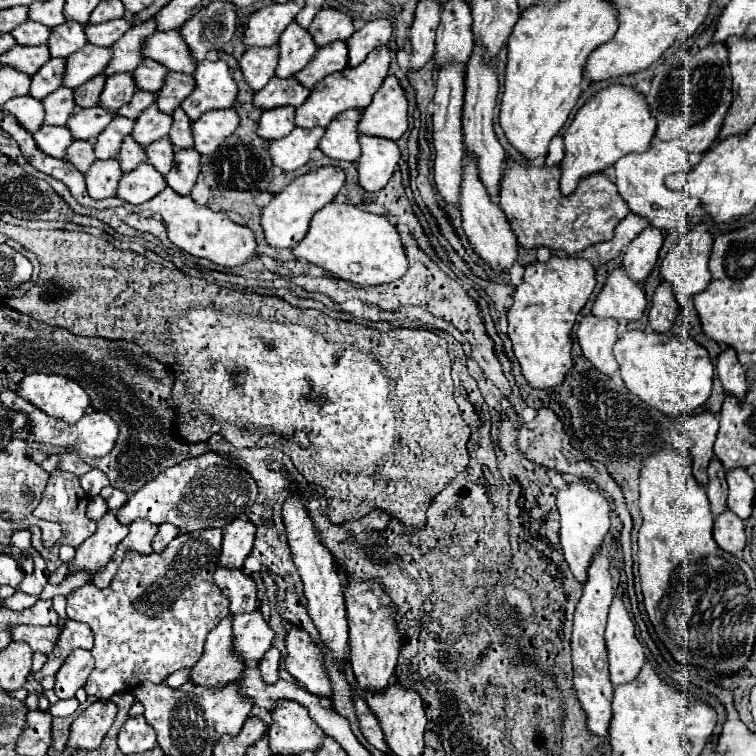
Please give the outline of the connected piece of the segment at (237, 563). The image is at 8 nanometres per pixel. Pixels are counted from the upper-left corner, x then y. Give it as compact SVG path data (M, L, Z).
M235 519L223 529L223 547L221 547L221 557L219 565L223 567L243 567L243 561L253 549L253 539L255 539L257 527L249 519Z

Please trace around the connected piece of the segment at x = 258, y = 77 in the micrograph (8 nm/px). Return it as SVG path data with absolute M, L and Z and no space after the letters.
M279 45L273 47L249 47L241 57L239 65L251 89L263 89L269 79L275 77L275 67L279 63Z

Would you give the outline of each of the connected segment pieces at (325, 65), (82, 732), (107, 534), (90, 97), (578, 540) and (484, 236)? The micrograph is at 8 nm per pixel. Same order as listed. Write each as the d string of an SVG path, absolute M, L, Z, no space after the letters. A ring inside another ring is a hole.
M333 41L331 45L321 47L319 53L315 55L315 61L311 61L311 65L301 69L295 77L305 87L313 89L323 77L327 77L335 71L343 71L347 67L347 63L349 63L347 43L345 41Z
M95 701L91 703L71 725L71 741L67 747L75 749L96 749L113 725L113 715L117 713L115 703Z
M105 513L99 521L97 521L97 531L83 543L77 547L75 559L69 567L69 571L79 571L85 569L91 575L101 569L115 553L117 543L129 533L129 525L119 523L115 513Z
M99 75L75 89L75 101L79 101L79 107L97 107L99 105L99 97L103 93L105 79L107 77Z
M575 479L575 481L567 483L565 489L557 491L557 509L559 509L559 515L561 515L559 537L561 537L561 547L563 547L565 561L569 563L577 581L583 583L587 579L587 567L591 565L593 551L597 547L601 547L601 541L603 541L605 533L609 531L611 503L601 491L597 491L597 485L593 481Z
M471 153L465 155L465 161L463 161L463 181L461 181L459 209L461 209L461 215L463 215L463 229L469 237L475 253L483 261L487 261L495 271L507 273L509 267L517 259L517 237L511 233L511 227L509 227L509 221L507 221L507 215L503 213L503 209L495 201L491 201L487 187L479 179L479 169L475 167L475 157L471 157Z

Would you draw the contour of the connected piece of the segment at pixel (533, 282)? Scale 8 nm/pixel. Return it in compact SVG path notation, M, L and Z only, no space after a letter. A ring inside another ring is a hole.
M551 255L547 263L535 261L525 267L523 281L513 293L513 305L507 311L507 319L515 357L519 359L523 375L531 387L555 387L571 369L571 329L577 313L593 293L595 283L595 267L583 257Z

